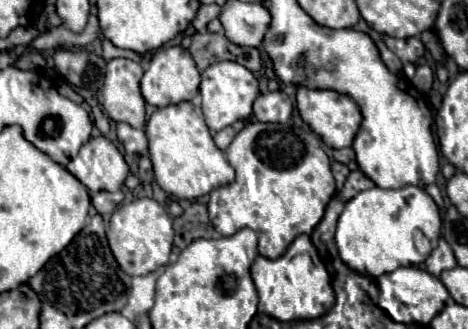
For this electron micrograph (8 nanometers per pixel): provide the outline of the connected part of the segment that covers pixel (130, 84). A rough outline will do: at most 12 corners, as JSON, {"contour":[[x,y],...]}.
{"contour":[[112,58],[102,106],[114,122],[142,128],[146,102],[138,62]]}

